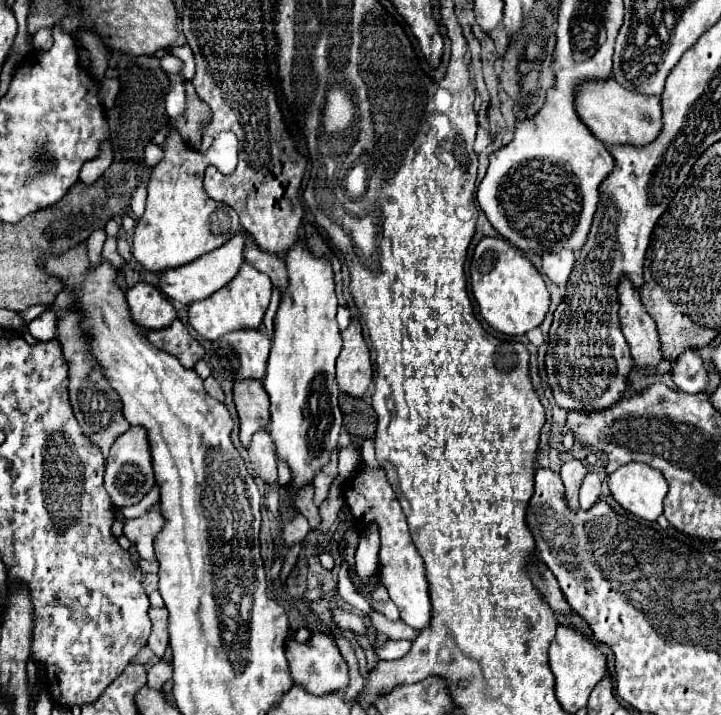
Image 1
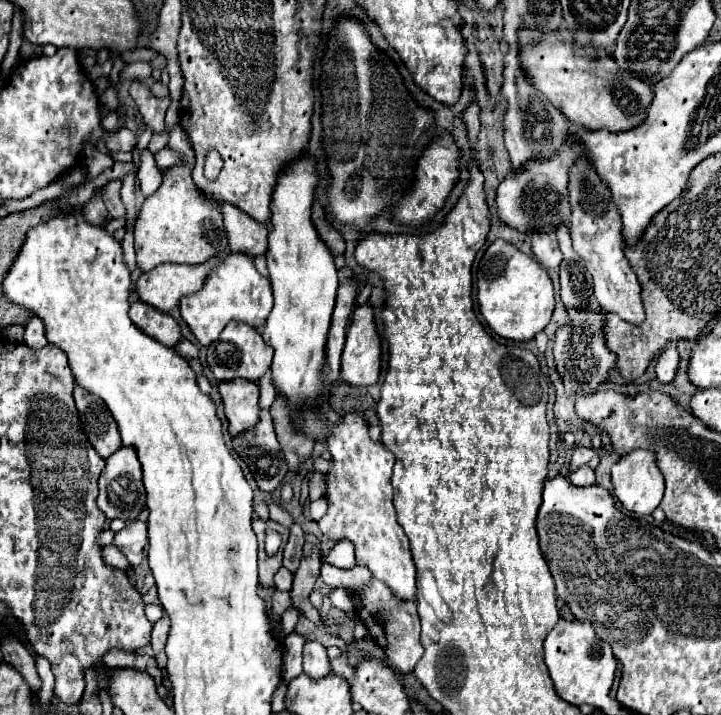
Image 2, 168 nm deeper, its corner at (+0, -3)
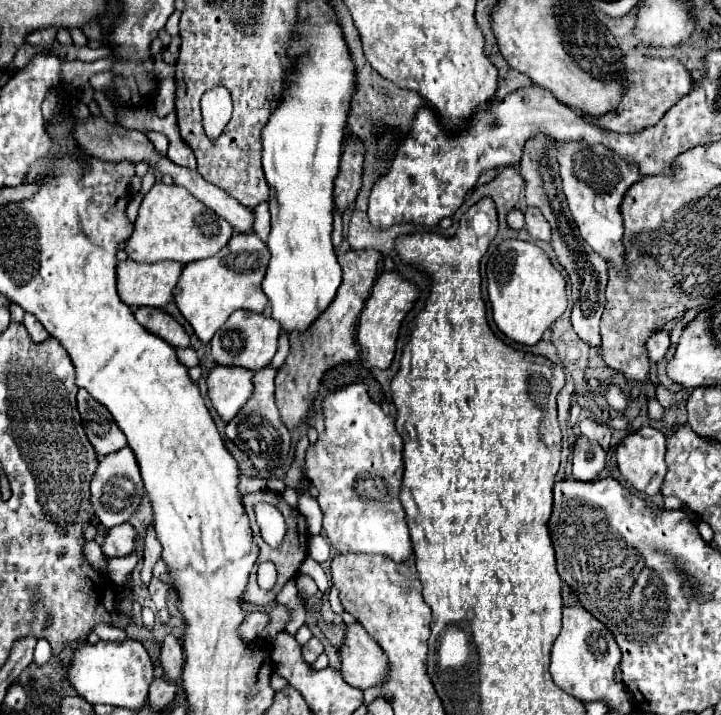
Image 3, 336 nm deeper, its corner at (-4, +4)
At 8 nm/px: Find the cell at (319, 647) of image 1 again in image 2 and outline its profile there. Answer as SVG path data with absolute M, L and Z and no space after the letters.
M306 642L304 644L304 672L310 678L322 678L332 672L330 664L328 664L326 648L320 642Z

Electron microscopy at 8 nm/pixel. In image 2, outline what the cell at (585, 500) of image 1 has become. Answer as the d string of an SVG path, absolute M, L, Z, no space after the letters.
M580 466L578 470L568 472L568 480L574 486L592 486L594 484L594 470L590 466Z

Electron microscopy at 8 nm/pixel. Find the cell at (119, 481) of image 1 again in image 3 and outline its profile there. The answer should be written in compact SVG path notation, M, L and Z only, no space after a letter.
M122 447L120 451L106 455L96 469L90 491L92 491L94 513L104 527L110 529L114 525L126 523L132 517L132 513L140 507L142 497L144 497L144 483L140 477L140 467L138 467L134 451L130 447Z

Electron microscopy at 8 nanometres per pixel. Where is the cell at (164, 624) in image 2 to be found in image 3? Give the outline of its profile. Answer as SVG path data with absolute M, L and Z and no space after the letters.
M168 633L160 645L160 665L170 681L176 681L182 671L182 647L180 641Z

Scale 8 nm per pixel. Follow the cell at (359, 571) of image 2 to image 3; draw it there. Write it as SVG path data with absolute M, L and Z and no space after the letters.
M318 535L318 537L310 537L310 543L308 543L308 555L318 561L318 563L324 563L328 561L328 541Z

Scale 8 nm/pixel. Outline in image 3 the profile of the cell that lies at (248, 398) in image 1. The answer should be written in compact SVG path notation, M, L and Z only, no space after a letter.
M216 365L208 375L208 397L224 423L230 423L248 403L254 391L252 377L254 373L248 369L220 365Z

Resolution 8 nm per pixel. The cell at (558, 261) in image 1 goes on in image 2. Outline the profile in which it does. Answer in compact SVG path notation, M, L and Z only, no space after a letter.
M532 230L532 252L544 268L556 270L562 264L562 252L558 248L558 242L550 234Z

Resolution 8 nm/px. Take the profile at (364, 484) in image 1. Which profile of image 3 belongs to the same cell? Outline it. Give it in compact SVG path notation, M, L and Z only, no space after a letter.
M354 383L332 391L322 403L326 433L318 437L316 445L306 453L306 473L312 485L320 491L318 503L324 515L324 531L328 541L338 549L338 553L366 553L384 555L396 563L406 563L410 559L412 541L406 525L404 509L398 501L398 491L402 483L402 439L394 429L394 417L384 415L382 409L370 401L368 391L362 383Z

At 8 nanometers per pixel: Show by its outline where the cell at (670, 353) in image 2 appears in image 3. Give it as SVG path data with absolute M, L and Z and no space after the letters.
M658 331L658 333L654 333L654 337L650 337L648 353L650 353L652 361L662 361L666 357L668 349L670 349L670 337L664 331Z

